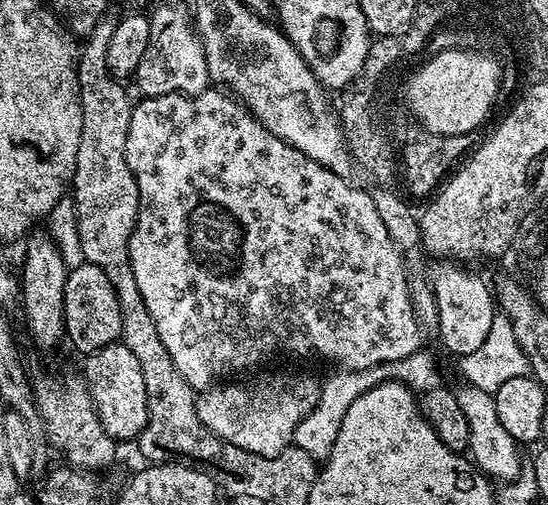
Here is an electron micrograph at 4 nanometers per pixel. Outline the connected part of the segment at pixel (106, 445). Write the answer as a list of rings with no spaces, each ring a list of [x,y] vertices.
[[[80,372],[65,373],[61,378],[53,373],[45,373],[42,377],[34,376],[33,398],[46,439],[70,461],[68,464],[74,470],[105,469],[112,463],[118,446],[113,438],[107,435],[107,431],[103,431],[89,394],[89,387]]]

